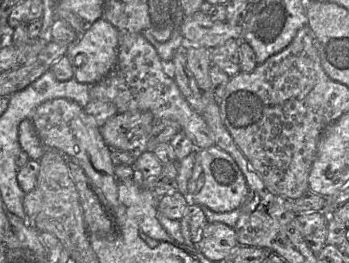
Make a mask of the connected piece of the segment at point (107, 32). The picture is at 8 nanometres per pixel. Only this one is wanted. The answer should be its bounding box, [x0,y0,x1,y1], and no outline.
[66,17,119,85]

